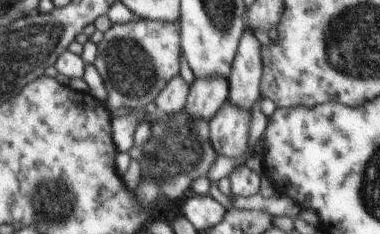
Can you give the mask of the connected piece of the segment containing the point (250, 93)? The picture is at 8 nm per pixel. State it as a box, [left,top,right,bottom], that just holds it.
[228,27,262,112]

